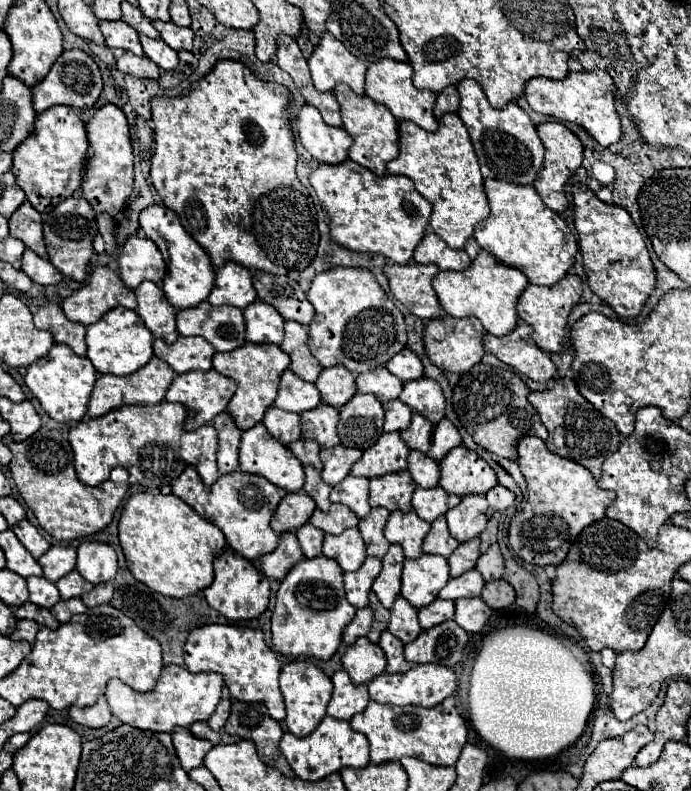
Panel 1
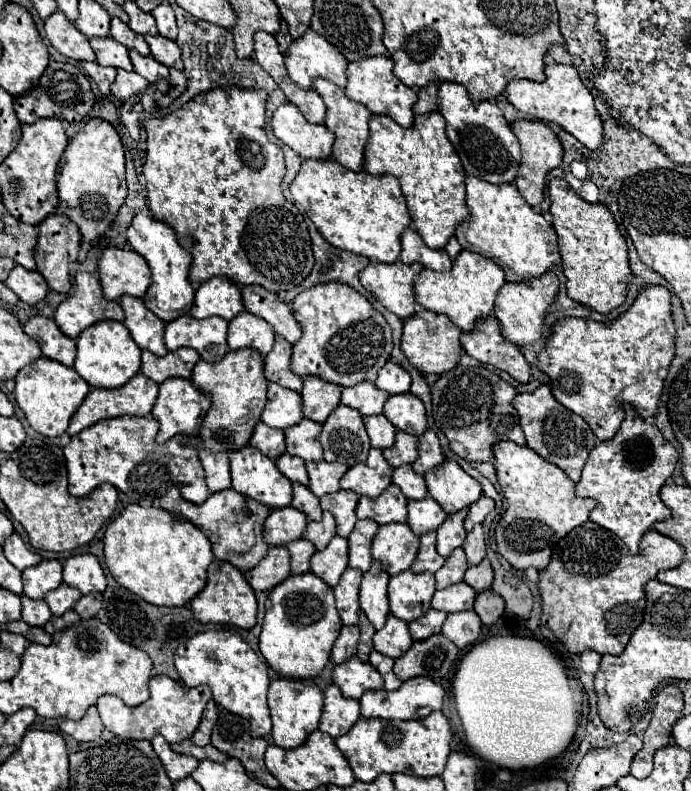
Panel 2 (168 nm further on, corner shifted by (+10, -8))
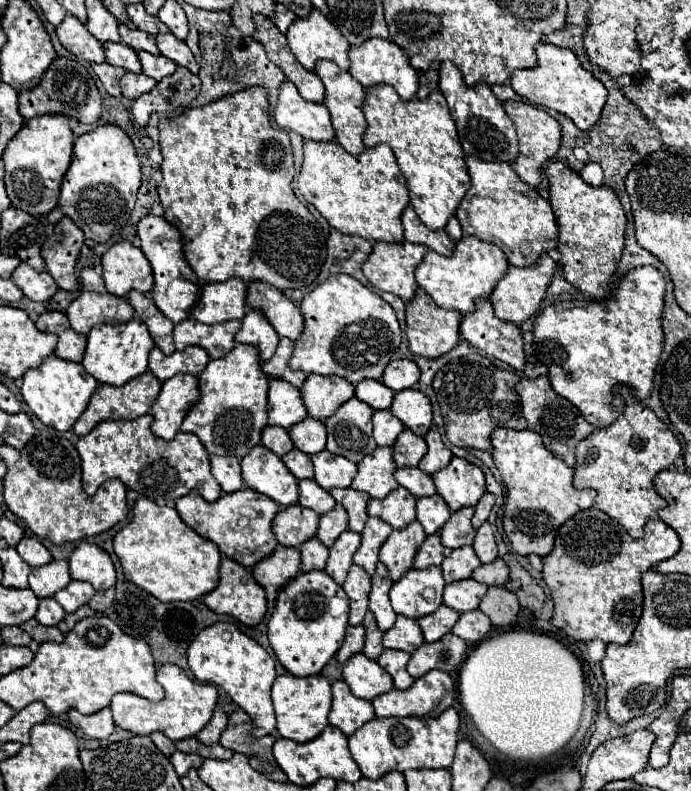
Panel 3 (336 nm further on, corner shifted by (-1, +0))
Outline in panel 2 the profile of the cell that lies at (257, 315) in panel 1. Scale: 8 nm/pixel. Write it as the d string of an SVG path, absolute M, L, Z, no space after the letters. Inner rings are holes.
M247 311L239 313L239 317L235 317L229 323L227 343L229 343L229 349L233 349L233 351L251 347L251 349L259 351L261 355L267 355L271 351L273 341L275 341L275 333L273 333L271 325L267 321L263 321L261 317L255 317Z

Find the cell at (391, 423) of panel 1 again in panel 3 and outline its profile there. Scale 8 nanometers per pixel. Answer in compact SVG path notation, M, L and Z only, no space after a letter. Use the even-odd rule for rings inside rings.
M374 411L374 439L378 445L394 445L396 437L404 431L404 425L392 411Z

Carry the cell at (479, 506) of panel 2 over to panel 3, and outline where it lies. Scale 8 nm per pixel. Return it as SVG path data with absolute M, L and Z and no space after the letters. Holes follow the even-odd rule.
M486 493L486 495L478 501L478 505L476 505L476 513L474 513L474 517L472 517L472 525L474 525L476 529L488 519L494 501L496 501L496 497L494 497L492 493Z

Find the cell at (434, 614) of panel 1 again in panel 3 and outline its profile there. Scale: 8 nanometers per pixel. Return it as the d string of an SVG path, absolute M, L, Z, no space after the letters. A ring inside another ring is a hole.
M440 605L434 613L426 615L426 617L420 617L420 627L422 627L422 633L424 633L424 639L428 643L432 641L438 641L440 637L444 637L446 633L452 631L454 623L458 621L458 613L454 613L450 607L446 605Z

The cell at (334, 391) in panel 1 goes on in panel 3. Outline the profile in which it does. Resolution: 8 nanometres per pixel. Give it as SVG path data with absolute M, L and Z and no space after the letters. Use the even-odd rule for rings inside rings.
M308 375L302 385L302 399L308 415L328 419L342 403L354 397L354 385L336 375Z

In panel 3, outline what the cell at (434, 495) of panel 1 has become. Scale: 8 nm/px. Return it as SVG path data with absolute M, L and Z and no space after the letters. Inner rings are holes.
M440 495L418 499L416 519L422 523L426 535L432 535L438 529L442 529L442 525L450 519L450 515L452 515L452 511Z

